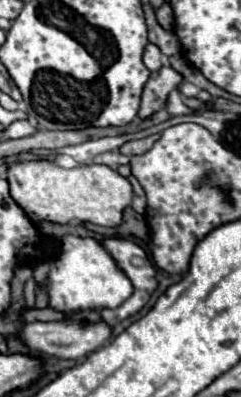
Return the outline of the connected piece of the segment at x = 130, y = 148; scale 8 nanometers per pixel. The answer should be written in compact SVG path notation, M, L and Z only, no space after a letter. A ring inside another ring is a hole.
M159 134L147 136L147 138L143 138L143 140L131 140L131 142L123 144L123 146L119 148L119 152L121 152L121 154L125 154L125 156L143 154L143 152L147 152L147 150L149 150L149 148L155 144L155 140L159 140Z

